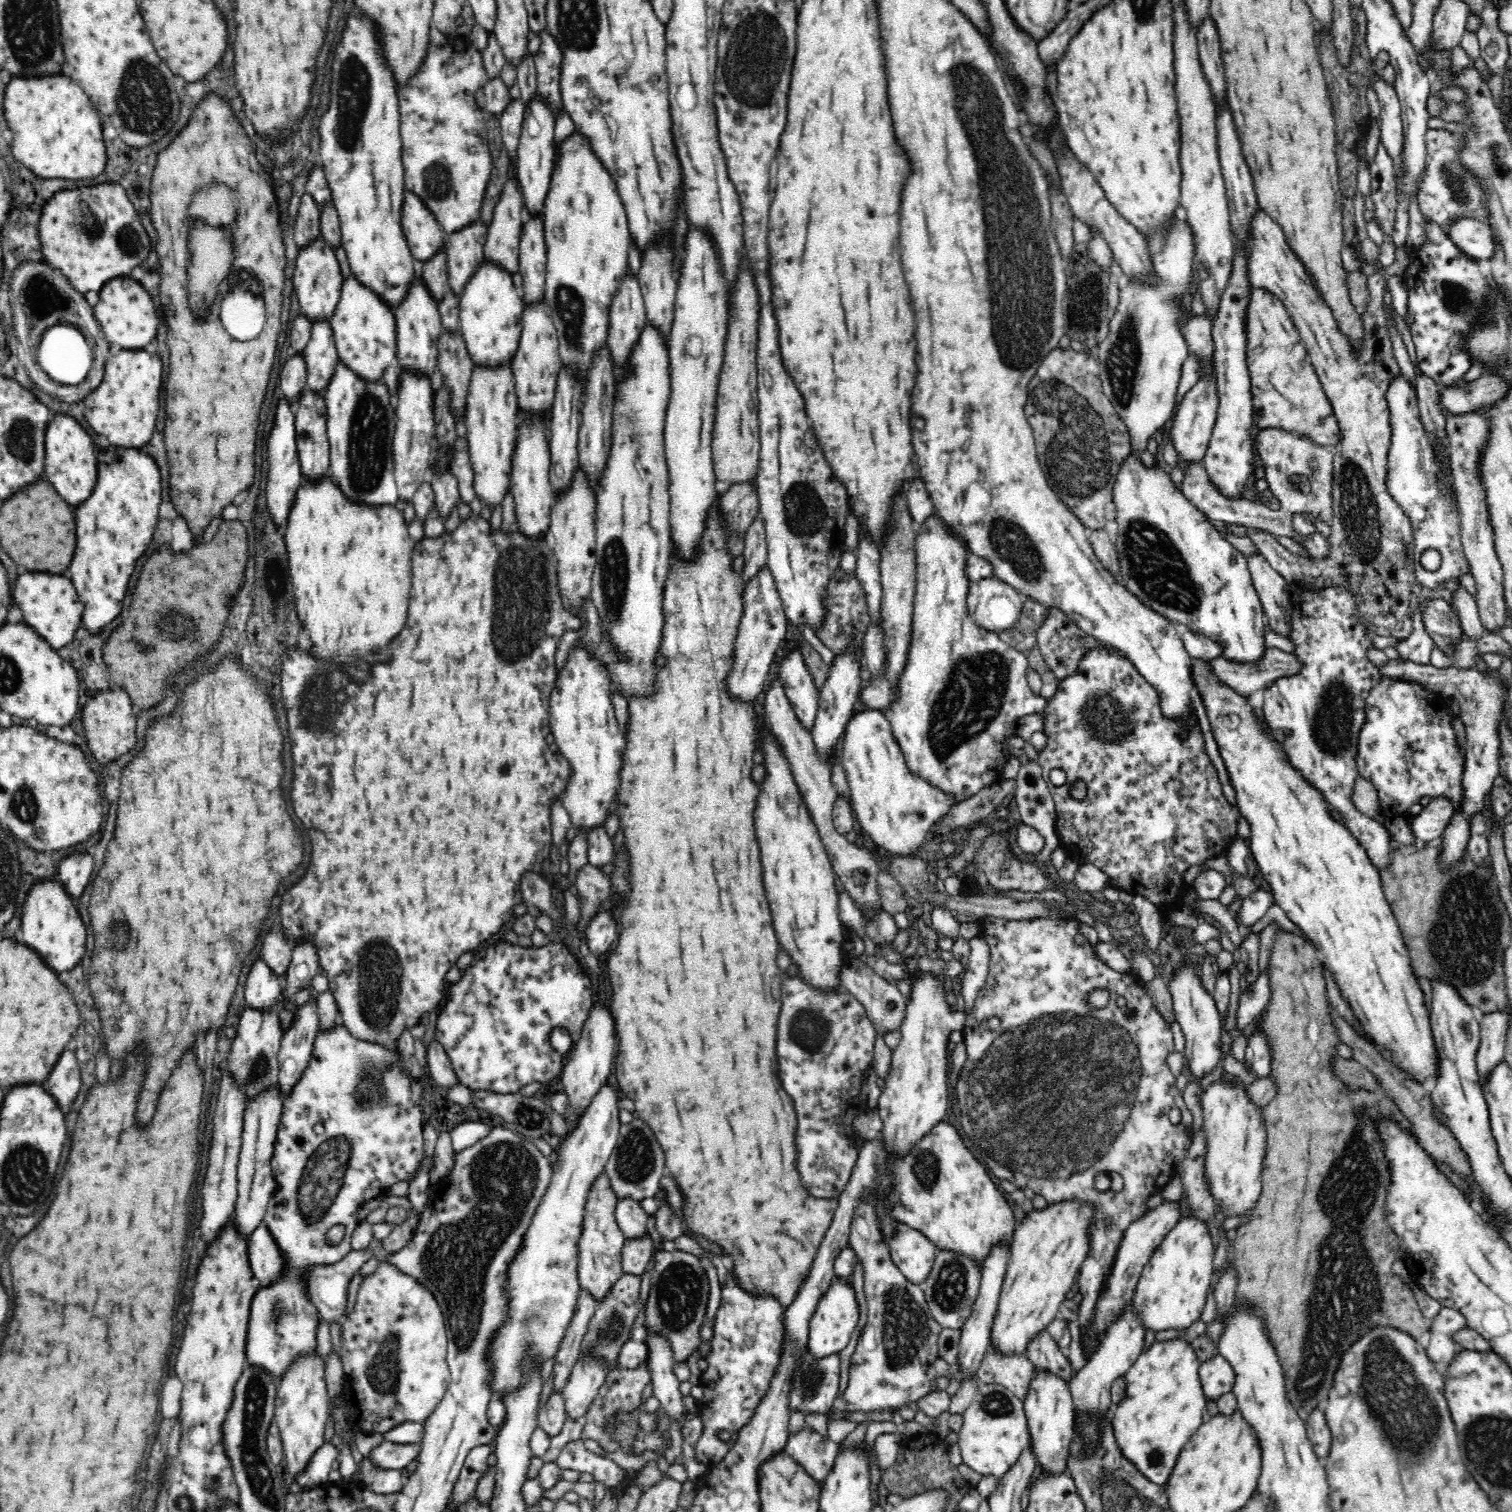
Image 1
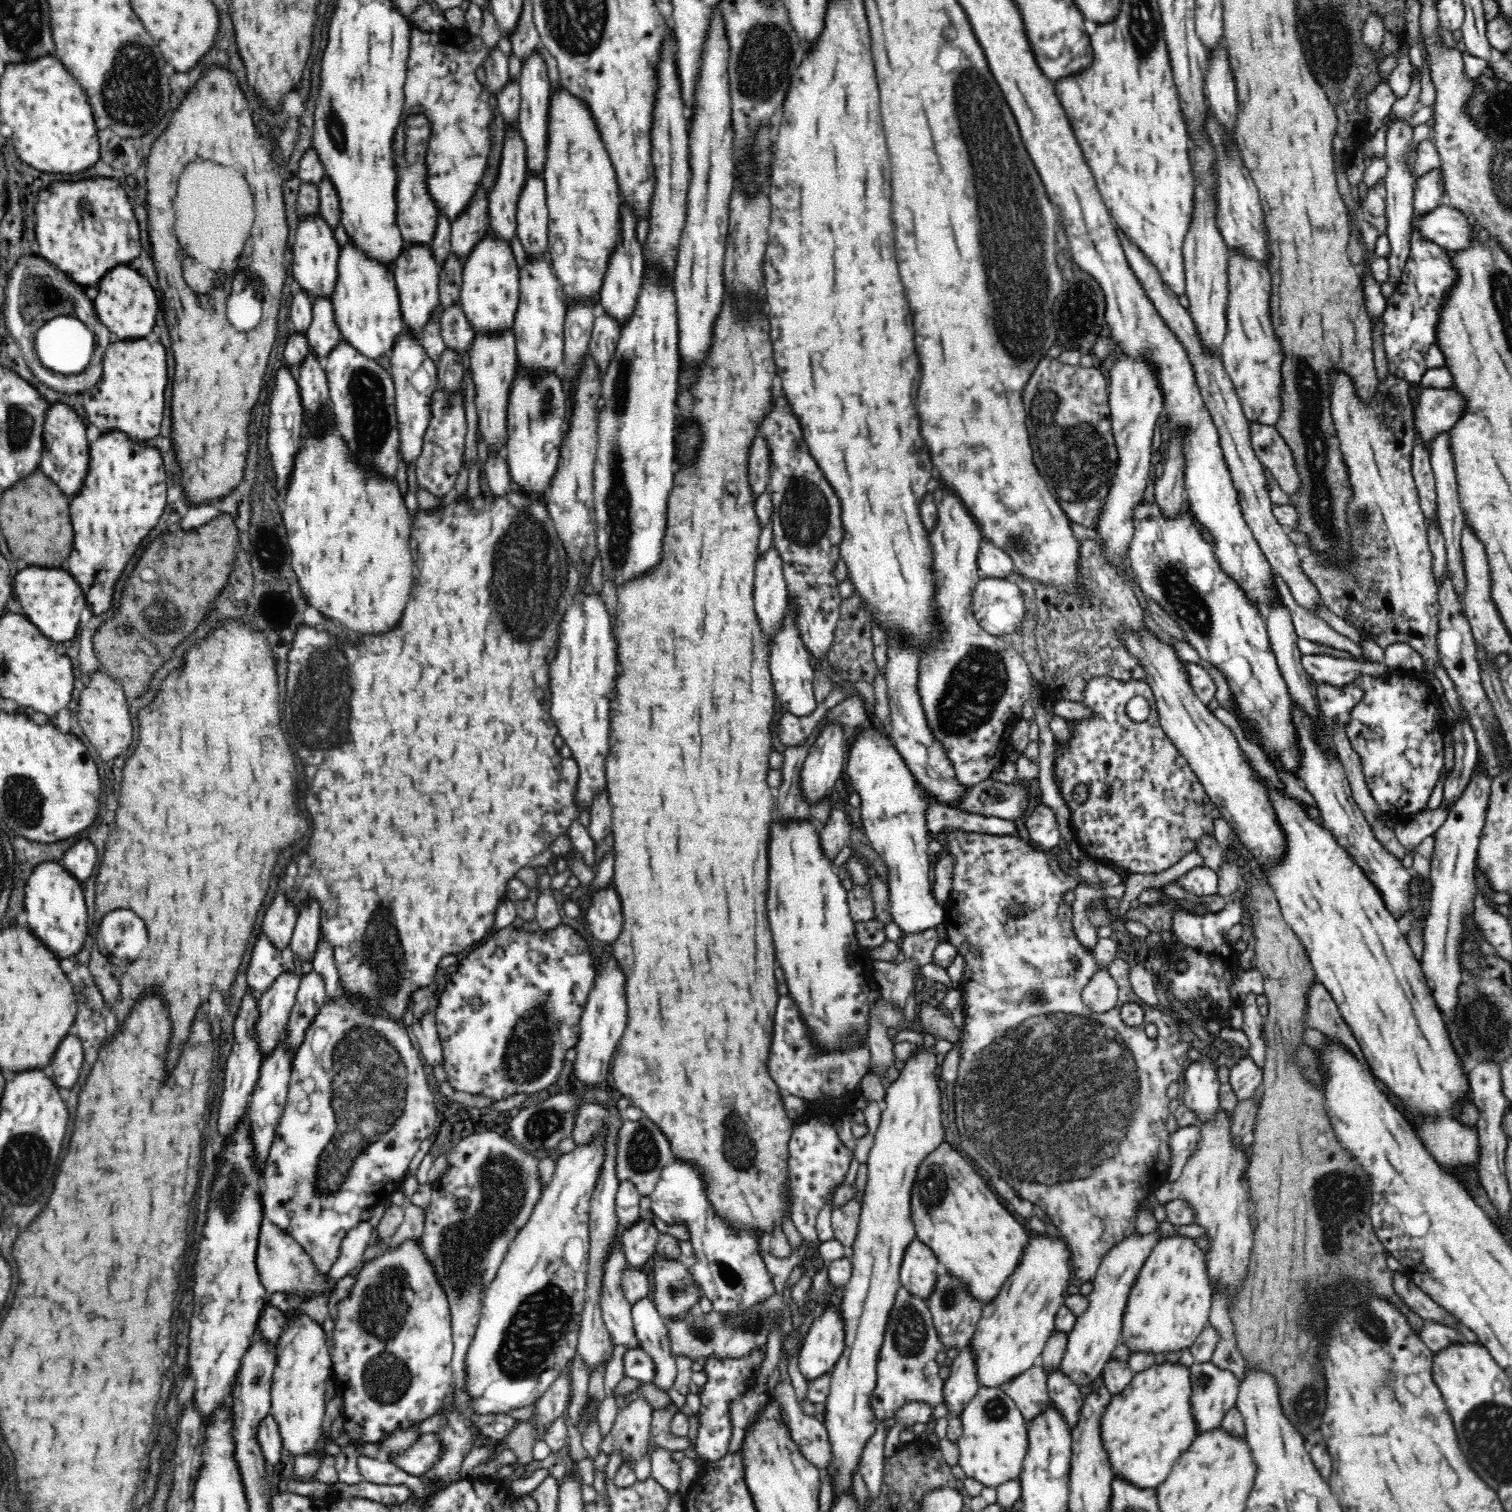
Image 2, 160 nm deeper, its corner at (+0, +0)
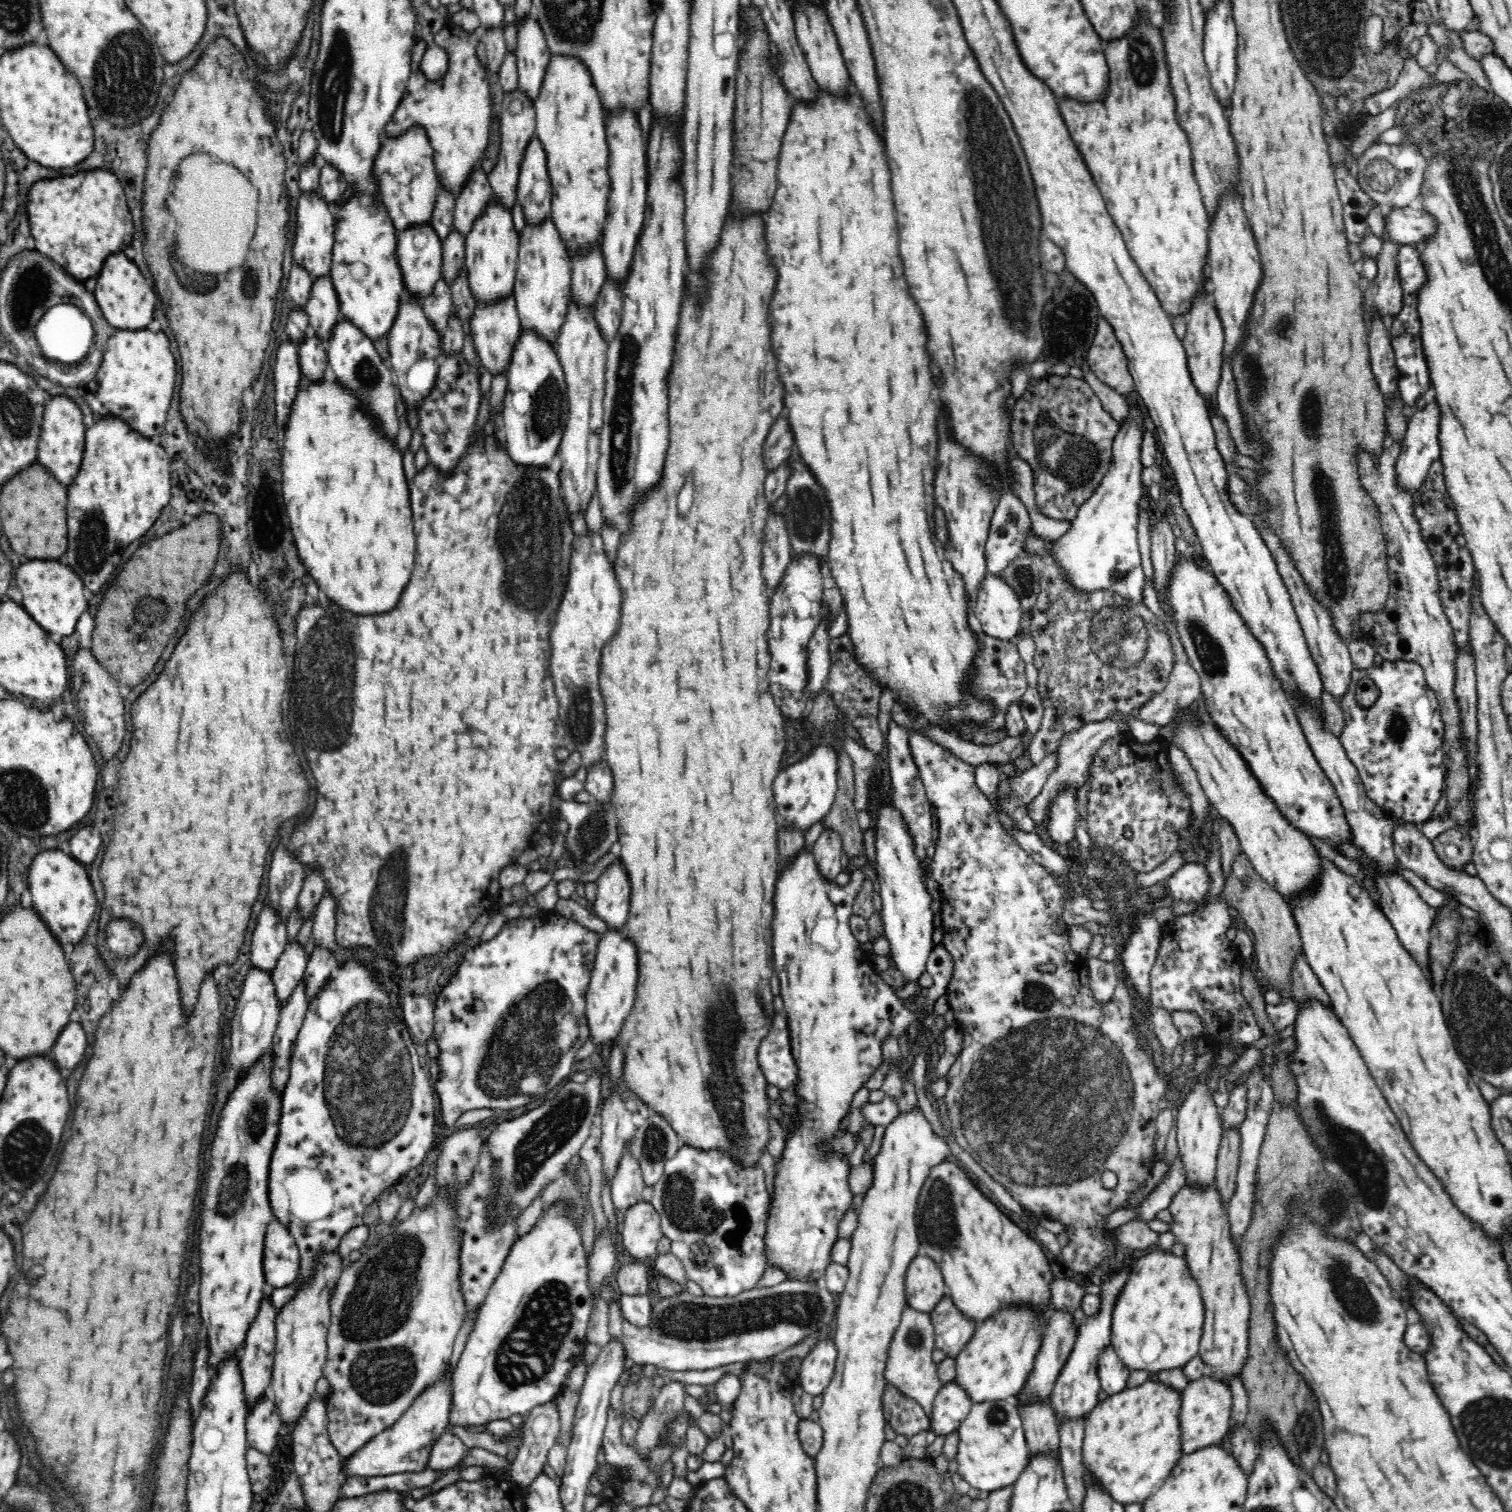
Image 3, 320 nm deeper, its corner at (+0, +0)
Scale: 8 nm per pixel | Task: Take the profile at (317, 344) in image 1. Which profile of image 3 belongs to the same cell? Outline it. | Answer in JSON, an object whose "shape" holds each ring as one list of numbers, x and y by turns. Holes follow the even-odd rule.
{"shape":[[330,275,314,279,304,309,309,316,309,326,326,344,334,325,342,316]]}

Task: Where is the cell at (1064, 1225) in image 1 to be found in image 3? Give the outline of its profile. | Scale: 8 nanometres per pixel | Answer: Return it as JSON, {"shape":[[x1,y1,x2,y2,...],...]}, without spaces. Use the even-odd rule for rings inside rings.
{"shape":[[1016,1305,1000,1309,994,1317,976,1325,972,1338,955,1358,956,1385,968,1393,972,1403,1013,1401,1034,1368,1034,1356,1040,1348,1040,1336,1046,1324,1047,1321,1036,1317,1030,1307]]}

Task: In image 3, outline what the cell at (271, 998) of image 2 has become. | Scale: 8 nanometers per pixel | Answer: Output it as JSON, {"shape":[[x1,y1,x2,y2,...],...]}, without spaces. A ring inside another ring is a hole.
{"shape":[[297,938,288,942,276,967,272,970,272,980,275,982,276,995,281,1006,286,1003,294,988,298,986,298,982,303,979,308,960,309,954,305,946,297,942]]}

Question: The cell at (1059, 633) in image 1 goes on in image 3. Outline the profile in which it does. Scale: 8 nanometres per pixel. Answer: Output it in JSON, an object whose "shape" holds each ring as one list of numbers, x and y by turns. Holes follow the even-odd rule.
{"shape":[[1056,562,1050,566,1046,565,1042,567,1040,594,1038,594,1038,602,1036,602,1036,606,1032,608,1031,618,1030,632,1036,645,1033,663,1038,671,1036,689,1038,690,1038,694,1040,694,1043,708,1045,710,1043,715,1044,719,1041,722,1042,726,1040,726,1040,730,1034,734,1034,738,1032,738,1032,742,1028,748,1028,752,1030,752,1030,760,1032,760,1034,765,1037,762,1040,762,1044,756,1048,756,1050,752,1057,750,1062,739,1068,738,1070,734,1074,734,1072,730,1084,728,1084,726,1086,726,1085,724,1088,724,1089,722,1103,721,1117,712,1130,714,1142,707,1145,702,1148,702,1159,692,1162,692,1162,689,1168,684,1175,656,1165,622,1156,617,1156,615,1147,608,1141,607,1133,602,1128,602,1122,596,1119,596,1114,592,1096,592,1096,594,1090,594,1090,596,1081,596,1081,594,1077,594,1073,588,1067,586,1067,582,1065,582,1064,577,1062,577,1062,571,1060,571,1060,567,1056,565]]}

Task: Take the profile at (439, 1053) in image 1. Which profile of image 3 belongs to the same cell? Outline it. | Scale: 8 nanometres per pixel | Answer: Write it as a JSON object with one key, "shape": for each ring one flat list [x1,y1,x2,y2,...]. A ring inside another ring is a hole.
{"shape":[[402,994,404,1022,418,1043,425,1043,434,1032,435,1006,425,994]]}

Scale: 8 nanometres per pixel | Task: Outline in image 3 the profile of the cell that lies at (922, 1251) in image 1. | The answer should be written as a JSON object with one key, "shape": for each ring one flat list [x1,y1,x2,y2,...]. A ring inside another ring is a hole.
{"shape":[[921,1253,910,1263,905,1276,905,1293,908,1306,928,1314,947,1295,943,1274,932,1258]]}

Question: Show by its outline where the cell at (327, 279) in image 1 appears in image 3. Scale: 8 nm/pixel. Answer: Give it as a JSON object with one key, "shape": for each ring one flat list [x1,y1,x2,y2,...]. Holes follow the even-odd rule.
{"shape":[[303,192,299,194,297,204,297,224,294,240,293,260,308,270,314,279,328,276,333,248,335,217,328,210,330,206,319,193]]}

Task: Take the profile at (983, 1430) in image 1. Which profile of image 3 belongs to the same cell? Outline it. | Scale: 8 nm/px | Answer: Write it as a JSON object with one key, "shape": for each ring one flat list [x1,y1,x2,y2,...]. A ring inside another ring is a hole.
{"shape":[[1004,1399,972,1403,958,1434,957,1470,971,1488,992,1493,1012,1487,1018,1481,1028,1464,1029,1449,1019,1408,1014,1401]]}

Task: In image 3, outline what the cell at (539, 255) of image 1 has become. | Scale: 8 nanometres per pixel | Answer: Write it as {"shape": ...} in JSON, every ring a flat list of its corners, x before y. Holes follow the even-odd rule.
{"shape":[[534,136,525,148,517,186,517,202,524,210,525,222,546,220,551,214,552,197,546,151,539,137]]}

